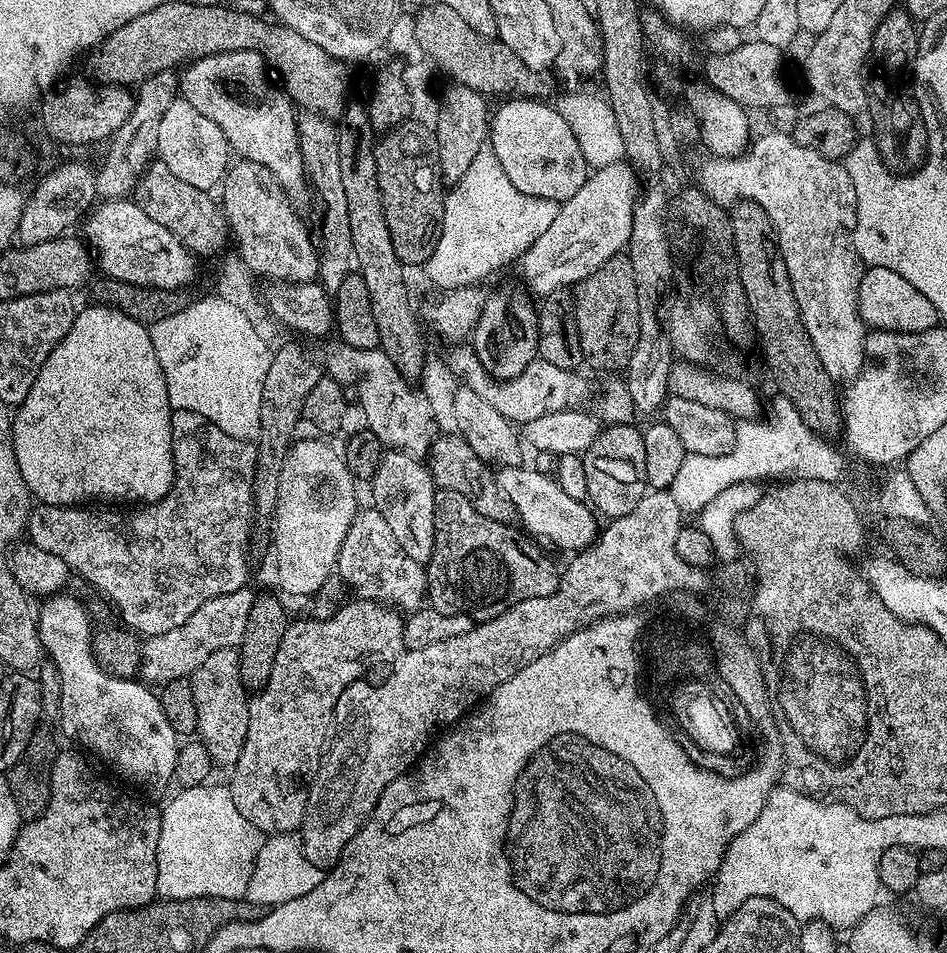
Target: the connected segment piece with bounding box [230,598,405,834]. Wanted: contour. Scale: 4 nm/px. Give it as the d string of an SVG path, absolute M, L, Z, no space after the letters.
M356 598L353 601L353 604L348 604L345 608L338 609L329 620L300 620L297 624L296 621L289 623L286 634L282 638L282 646L278 646L278 654L274 658L274 666L270 670L268 685L259 689L248 701L250 726L246 730L246 742L242 746L242 754L238 758L236 765L231 769L232 781L230 781L230 787L234 798L234 806L238 806L238 810L242 810L242 816L262 833L292 834L303 824L304 815L306 814L306 802L308 801L308 785L319 769L322 749L330 736L332 713L336 710L336 703L342 694L342 690L346 690L346 686L350 686L354 681L361 679L363 672L360 671L363 670L364 663L375 652L392 652L396 647L400 648L404 643L403 628L405 617L399 611L393 610L387 604L378 604L374 600Z

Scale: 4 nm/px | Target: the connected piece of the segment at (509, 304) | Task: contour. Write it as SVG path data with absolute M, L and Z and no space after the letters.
M500 292L496 300L490 298L485 301L481 316L471 332L470 344L478 354L478 362L482 362L482 366L495 380L518 378L518 374L522 374L522 370L526 370L526 366L537 359L539 321L537 305L532 305L524 296Z

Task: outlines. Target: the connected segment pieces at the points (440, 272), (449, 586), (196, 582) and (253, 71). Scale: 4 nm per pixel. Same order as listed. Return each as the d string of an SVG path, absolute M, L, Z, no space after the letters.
M491 150L480 152L478 158L474 158L474 162L470 165L470 170L466 170L466 174L460 179L460 183L445 195L444 221L438 246L426 265L429 282L437 284L440 290L471 288L479 285L481 283L479 280L494 275L511 260L519 261L531 244L537 242L542 234L546 234L551 222L559 214L560 207L561 205L554 201L520 193L507 178L494 152Z
M439 489L434 498L434 550L426 565L427 603L439 614L468 615L479 622L510 610L510 606L518 602L526 602L526 598L546 598L554 594L560 584L560 572L540 553L539 546L531 535L525 534L519 527L494 522L494 518L486 518L486 514L478 514L478 510L474 510L462 494Z
M175 410L172 414L172 453L174 454L174 470L176 477L172 488L157 504L136 506L133 512L115 512L112 506L69 506L66 504L37 503L29 511L26 536L31 543L37 544L42 550L50 550L73 573L76 572L84 580L89 580L104 596L109 596L116 603L125 625L141 637L166 634L166 630L174 630L174 626L182 626L198 606L210 602L210 598L218 598L222 594L234 594L239 588L245 587L248 581L248 539L252 536L252 520L254 521L254 482L256 481L256 450L257 445L251 440L239 440L226 430L214 426L202 414L194 414L194 410Z
M245 48L233 52L210 54L203 56L201 60L191 61L179 73L178 92L183 100L190 102L190 106L194 106L194 110L206 114L206 118L210 118L210 122L218 125L218 130L222 130L222 134L226 134L229 149L237 157L250 162L258 162L258 166L266 166L266 170L270 170L270 174L274 174L274 178L285 192L297 194L296 192L306 188L303 154L299 148L298 114L287 95L275 83L272 85L268 81L267 71L269 72L269 69L266 67L264 57L258 52L251 52Z

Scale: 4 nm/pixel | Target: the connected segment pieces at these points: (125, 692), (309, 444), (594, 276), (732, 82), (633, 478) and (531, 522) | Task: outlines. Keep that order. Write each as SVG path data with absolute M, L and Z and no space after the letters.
M64 595L47 597L41 608L39 605L36 622L40 647L47 659L52 659L60 679L59 731L77 740L81 749L97 752L106 763L140 784L169 783L174 774L178 737L166 722L166 714L162 714L159 695L139 679L111 676L97 662L92 653L94 623L74 597Z
M316 438L320 440L300 440L297 439L292 447L288 449L288 456L284 460L284 465L280 471L280 481L278 482L278 498L276 499L276 510L272 524L272 548L276 551L276 580L280 583L279 591L281 593L289 592L292 596L312 596L324 583L328 580L328 575L333 575L336 568L336 559L342 550L342 542L346 538L346 530L350 530L350 522L356 517L358 511L358 503L356 504L356 487L358 481L352 472L346 466L343 455L339 451L336 452L327 444L327 439Z
M627 255L610 258L574 288L580 349L586 364L604 372L627 369L630 354L640 341L638 326L638 286L634 286L634 266Z
M758 38L746 40L732 52L709 55L704 66L705 81L731 101L738 102L747 110L782 108L790 102L790 92L782 78L783 51Z
M635 423L608 424L583 453L587 499L601 517L615 518L630 514L630 510L634 510L646 494L646 446L643 431L636 427Z
M504 466L495 473L498 486L514 506L523 531L541 541L549 540L567 554L583 552L590 547L598 535L597 513L585 501L570 498L556 478L538 474L532 466L524 467Z

